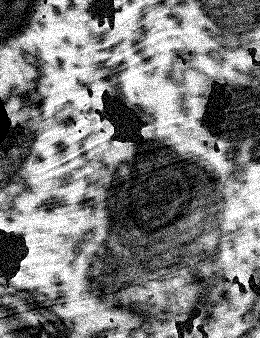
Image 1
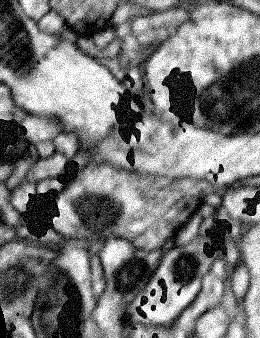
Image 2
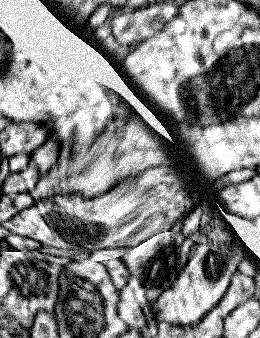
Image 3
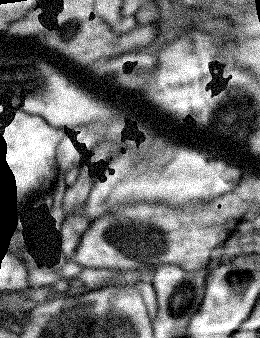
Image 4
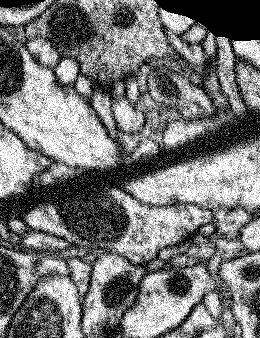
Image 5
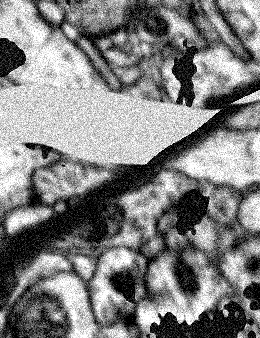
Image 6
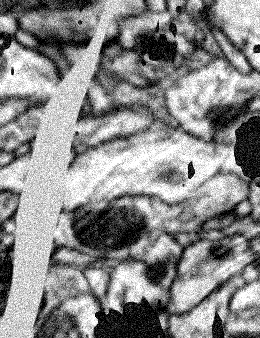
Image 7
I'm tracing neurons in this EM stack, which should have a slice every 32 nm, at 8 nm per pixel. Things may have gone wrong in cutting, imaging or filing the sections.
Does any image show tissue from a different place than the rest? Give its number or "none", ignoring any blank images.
1

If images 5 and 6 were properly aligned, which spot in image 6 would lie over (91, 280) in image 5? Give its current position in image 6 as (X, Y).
(94, 270)

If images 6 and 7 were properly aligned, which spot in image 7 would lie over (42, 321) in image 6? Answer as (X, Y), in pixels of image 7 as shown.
(62, 336)

